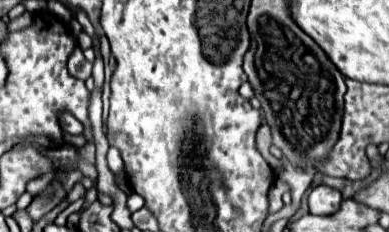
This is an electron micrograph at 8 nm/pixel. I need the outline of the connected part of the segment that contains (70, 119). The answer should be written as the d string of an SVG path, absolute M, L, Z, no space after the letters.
M61 111L59 117L65 117L65 131L67 133L81 133L83 131L83 125L69 111Z

